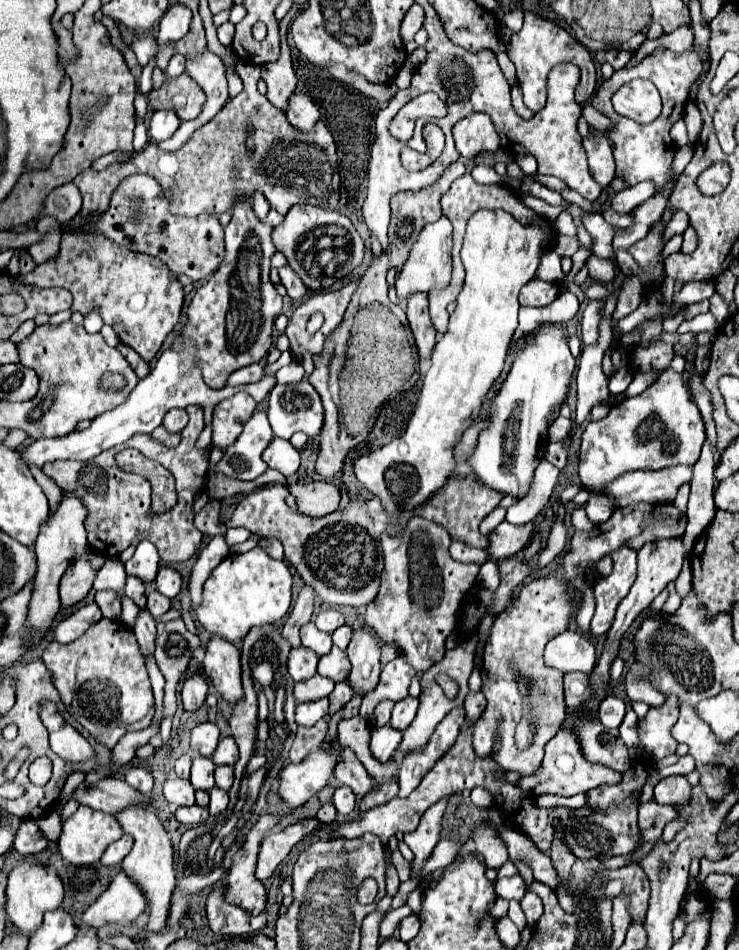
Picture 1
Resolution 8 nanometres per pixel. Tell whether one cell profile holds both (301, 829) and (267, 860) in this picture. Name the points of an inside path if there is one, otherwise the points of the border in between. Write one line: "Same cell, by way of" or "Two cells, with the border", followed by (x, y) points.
Same cell, by way of (284, 844)

